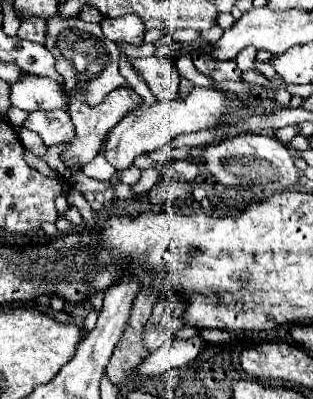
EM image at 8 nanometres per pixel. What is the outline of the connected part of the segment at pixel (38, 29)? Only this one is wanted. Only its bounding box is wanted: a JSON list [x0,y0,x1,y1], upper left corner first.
[17,19,45,43]

